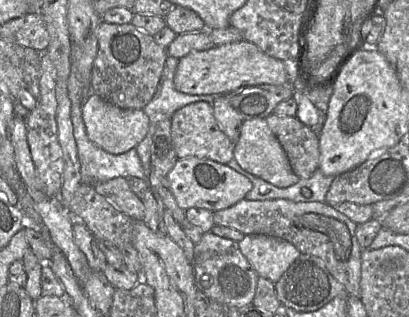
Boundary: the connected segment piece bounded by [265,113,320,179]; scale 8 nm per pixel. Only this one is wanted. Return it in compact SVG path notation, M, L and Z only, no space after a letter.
M272 113L265 120L283 147L293 172L300 179L310 178L320 164L319 134L297 117Z

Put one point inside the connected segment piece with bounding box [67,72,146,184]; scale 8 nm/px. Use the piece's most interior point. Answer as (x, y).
(96, 165)

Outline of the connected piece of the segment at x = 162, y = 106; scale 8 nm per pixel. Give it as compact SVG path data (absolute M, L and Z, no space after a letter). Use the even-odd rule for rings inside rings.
M168 55L155 95L143 109L149 117L149 129L146 135L153 135L157 121L166 117L171 118L180 108L199 101L212 105L217 97L217 95L189 95L177 91L173 79L178 60Z

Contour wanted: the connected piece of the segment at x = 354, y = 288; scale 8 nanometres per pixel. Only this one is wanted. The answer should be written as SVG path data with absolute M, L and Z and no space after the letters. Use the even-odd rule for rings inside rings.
M287 199L246 200L213 212L215 225L236 229L244 235L268 235L286 240L302 254L320 258L349 295L360 298L362 248L356 238L357 224L326 202Z

